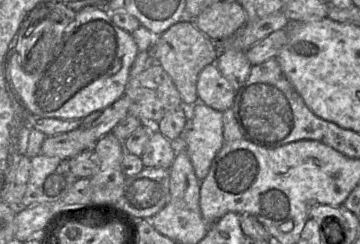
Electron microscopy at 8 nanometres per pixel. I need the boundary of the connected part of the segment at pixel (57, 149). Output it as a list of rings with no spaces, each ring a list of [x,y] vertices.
[[[80,127],[67,133],[46,137],[40,154],[70,159],[87,149],[93,149],[91,134],[87,132],[87,128]]]

